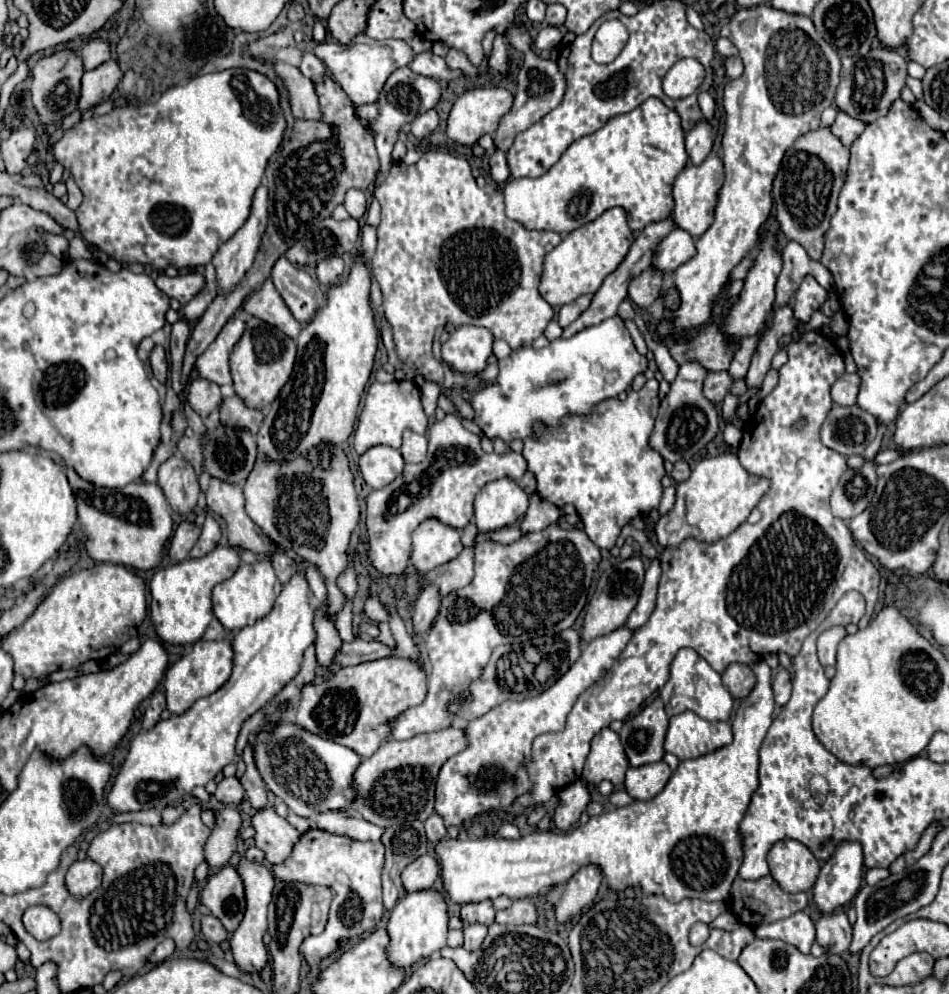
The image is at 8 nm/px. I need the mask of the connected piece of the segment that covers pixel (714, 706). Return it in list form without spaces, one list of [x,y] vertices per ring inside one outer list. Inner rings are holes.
[[[679,649],[675,659],[669,665],[669,681],[659,691],[659,697],[665,705],[665,713],[677,715],[683,711],[693,711],[707,721],[727,721],[733,709],[733,697],[723,687],[721,675],[693,649]]]

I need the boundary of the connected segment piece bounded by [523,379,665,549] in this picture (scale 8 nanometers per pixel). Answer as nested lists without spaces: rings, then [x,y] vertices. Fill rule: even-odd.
[[[647,379],[647,383],[639,389],[639,391],[629,391],[625,401],[621,399],[605,399],[601,401],[599,405],[595,405],[591,409],[589,415],[573,415],[573,417],[563,417],[561,423],[557,427],[547,427],[547,425],[533,425],[533,435],[531,437],[525,437],[523,439],[523,457],[527,459],[527,465],[529,465],[529,471],[537,477],[537,495],[557,507],[565,507],[567,503],[575,505],[583,525],[585,525],[585,533],[589,535],[589,539],[599,545],[601,549],[611,549],[615,547],[615,541],[621,533],[621,529],[625,525],[629,525],[635,517],[643,517],[647,515],[649,511],[657,509],[659,503],[661,503],[661,497],[663,497],[663,485],[661,485],[661,479],[665,475],[665,467],[663,467],[663,457],[649,445],[649,437],[651,437],[651,431],[653,431],[653,425],[655,425],[655,417],[657,417],[657,409],[659,409],[659,381],[657,379]]]

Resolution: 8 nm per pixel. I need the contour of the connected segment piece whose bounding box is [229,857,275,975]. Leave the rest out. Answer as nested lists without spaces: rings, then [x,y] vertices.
[[[245,857],[237,863],[237,873],[243,879],[243,885],[245,885],[247,909],[245,909],[245,917],[243,917],[239,929],[231,935],[229,945],[231,945],[231,953],[233,953],[233,959],[239,965],[239,969],[243,969],[245,973],[257,975],[267,965],[267,949],[263,945],[263,935],[267,933],[267,905],[271,901],[275,877],[273,877],[269,867],[259,865],[259,863],[251,863]]]

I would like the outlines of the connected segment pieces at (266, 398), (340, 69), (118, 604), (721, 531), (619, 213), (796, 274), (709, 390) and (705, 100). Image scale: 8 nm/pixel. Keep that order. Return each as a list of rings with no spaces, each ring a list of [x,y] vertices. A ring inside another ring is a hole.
[[[247,317],[245,333],[241,335],[239,343],[233,347],[229,357],[231,377],[235,383],[235,393],[249,405],[249,407],[265,407],[277,399],[281,387],[287,383],[293,363],[295,363],[295,341],[281,333],[277,327],[263,323],[257,317]]]
[[[363,33],[353,39],[353,45],[351,43],[341,45],[341,43],[333,43],[333,41],[317,43],[313,53],[325,63],[329,73],[335,77],[335,81],[347,93],[353,107],[375,103],[381,89],[383,89],[383,85],[385,85],[385,81],[387,81],[387,77],[395,69],[409,65],[411,59],[415,57],[415,53],[413,53],[413,49],[411,49],[411,45],[407,41],[401,41],[401,39],[375,41],[375,39],[369,39]]]
[[[97,563],[91,571],[83,569],[65,579],[61,579],[51,593],[37,605],[33,615],[27,617],[21,631],[11,631],[3,641],[1,647],[13,657],[15,675],[23,679],[43,679],[49,677],[53,671],[59,669],[73,669],[81,663],[95,659],[107,659],[109,655],[117,653],[131,637],[137,637],[137,631],[147,615],[147,597],[145,597],[145,583],[141,577],[133,575],[123,565],[113,563]]]
[[[725,451],[721,455],[703,459],[695,465],[691,477],[677,485],[677,503],[655,525],[655,535],[661,547],[679,545],[687,537],[713,543],[735,531],[751,513],[751,509],[769,491],[769,479],[757,477],[745,471],[735,453]]]
[[[613,207],[595,221],[581,225],[579,229],[571,231],[551,253],[545,255],[545,267],[539,283],[541,297],[551,307],[561,307],[573,303],[585,293],[595,293],[601,287],[603,279],[613,273],[625,259],[631,243],[633,233],[627,225],[625,211],[621,207]]]
[[[789,241],[783,249],[783,269],[777,279],[777,297],[773,305],[775,309],[791,301],[805,275],[813,275],[827,291],[833,289],[831,273],[821,263],[815,263],[797,241]]]
[[[711,371],[703,387],[703,395],[715,405],[721,405],[725,395],[743,395],[745,391],[747,391],[745,379],[729,377],[729,371],[717,371],[717,373]]]
[[[703,91],[703,93],[699,93],[697,101],[699,101],[699,107],[701,107],[701,111],[703,111],[703,117],[705,117],[705,119],[711,119],[711,117],[713,117],[713,109],[715,109],[713,97],[711,97],[707,91]]]

